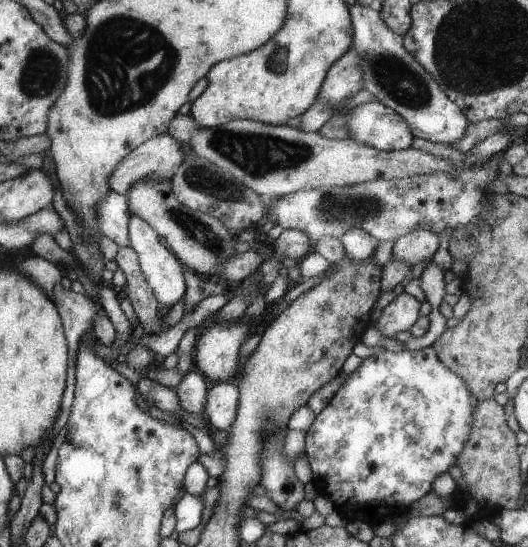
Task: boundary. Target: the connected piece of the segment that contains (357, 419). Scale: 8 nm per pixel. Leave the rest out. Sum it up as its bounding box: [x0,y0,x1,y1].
[304,346,476,514]

